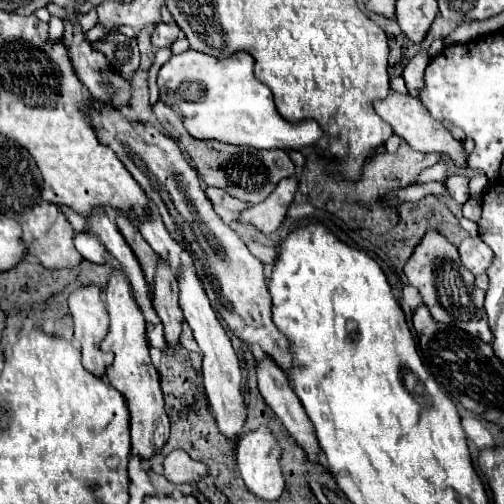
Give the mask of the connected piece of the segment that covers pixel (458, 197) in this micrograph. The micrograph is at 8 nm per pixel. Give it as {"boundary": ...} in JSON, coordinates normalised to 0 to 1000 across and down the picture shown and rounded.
{"boundary":[[[889,349],[885,357],[885,377],[893,385],[893,393],[909,405],[921,405],[933,385],[929,385],[929,353],[925,349]]]}

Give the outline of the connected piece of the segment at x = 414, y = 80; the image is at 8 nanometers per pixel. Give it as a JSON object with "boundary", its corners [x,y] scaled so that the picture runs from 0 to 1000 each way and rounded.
{"boundary":[[[833,103],[802,135],[798,155],[806,159],[806,175],[810,175],[813,190],[821,190],[821,194],[829,194],[833,179],[841,175],[841,135],[845,135],[845,127],[849,127],[849,111],[845,111],[845,103]]]}

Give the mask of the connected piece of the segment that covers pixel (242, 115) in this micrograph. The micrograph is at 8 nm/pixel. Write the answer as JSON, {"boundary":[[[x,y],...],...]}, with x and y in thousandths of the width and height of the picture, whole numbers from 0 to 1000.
{"boundary":[[[369,99],[341,107],[313,143],[317,198],[341,210],[365,238],[365,254],[393,278],[429,278],[464,290],[500,294],[599,294],[623,290],[639,258],[623,238],[571,246],[544,214],[540,183],[504,151],[504,115],[488,103],[433,119],[413,107]]]}

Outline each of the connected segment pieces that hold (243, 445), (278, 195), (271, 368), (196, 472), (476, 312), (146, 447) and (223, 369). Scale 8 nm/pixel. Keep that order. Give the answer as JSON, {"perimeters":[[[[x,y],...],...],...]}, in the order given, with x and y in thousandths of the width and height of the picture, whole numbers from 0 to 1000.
{"perimeters":[[[[516,845],[500,857],[488,857],[472,873],[472,881],[468,881],[472,937],[476,937],[476,948],[484,952],[484,960],[496,968],[496,976],[508,988],[540,996],[540,992],[552,992],[556,980],[563,976],[563,933],[560,933],[556,905],[560,905],[560,889],[532,845]]],[[[587,353],[556,357],[548,377],[524,401],[480,417],[476,425],[464,429],[464,437],[476,440],[476,444],[500,444],[520,464],[548,460],[552,448],[560,444],[563,429],[567,429],[571,409],[583,397],[587,373],[591,373],[591,357]]],[[[536,710],[520,714],[520,718],[508,718],[508,738],[512,738],[512,770],[516,770],[516,782],[520,790],[528,794],[528,802],[540,810],[540,817],[563,837],[563,849],[575,857],[575,865],[587,873],[587,881],[607,897],[611,913],[619,921],[635,921],[631,913],[631,901],[635,901],[635,881],[627,873],[627,861],[623,861],[623,849],[619,849],[619,837],[611,833],[611,821],[603,817],[603,806],[595,802],[591,786],[583,782],[579,766],[575,766],[575,754],[571,746],[548,726],[540,722]]],[[[345,893],[325,913],[325,944],[345,960],[393,956],[413,944],[413,921],[381,913],[365,893]]],[[[849,460],[837,480],[825,488],[817,512],[802,528],[802,544],[810,560],[829,571],[837,583],[841,603],[849,607],[861,635],[897,643],[905,651],[917,651],[921,659],[956,671],[960,679],[976,679],[972,647],[960,619],[960,579],[944,571],[940,548],[913,528],[913,504],[909,492],[897,488],[877,464]]],[[[242,532],[226,536],[206,579],[210,611],[218,623],[218,659],[202,679],[202,698],[222,698],[226,718],[210,734],[214,758],[242,778],[254,817],[258,817],[258,869],[262,869],[262,905],[302,909],[321,893],[337,861],[337,833],[325,813],[325,786],[317,774],[313,742],[298,718],[294,675],[290,675],[290,639],[286,627],[258,583],[258,560]]],[[[361,528],[353,567],[357,567],[357,607],[365,615],[365,631],[377,643],[385,671],[401,694],[401,706],[405,706],[401,710],[401,746],[405,746],[405,770],[413,782],[417,813],[429,829],[433,853],[452,873],[464,873],[480,857],[480,845],[488,837],[488,798],[480,790],[480,738],[476,738],[472,710],[468,710],[456,671],[452,671],[448,655],[440,651],[437,635],[429,631],[429,619],[421,615],[413,587],[405,579],[393,548],[385,544],[385,536]]]]}

